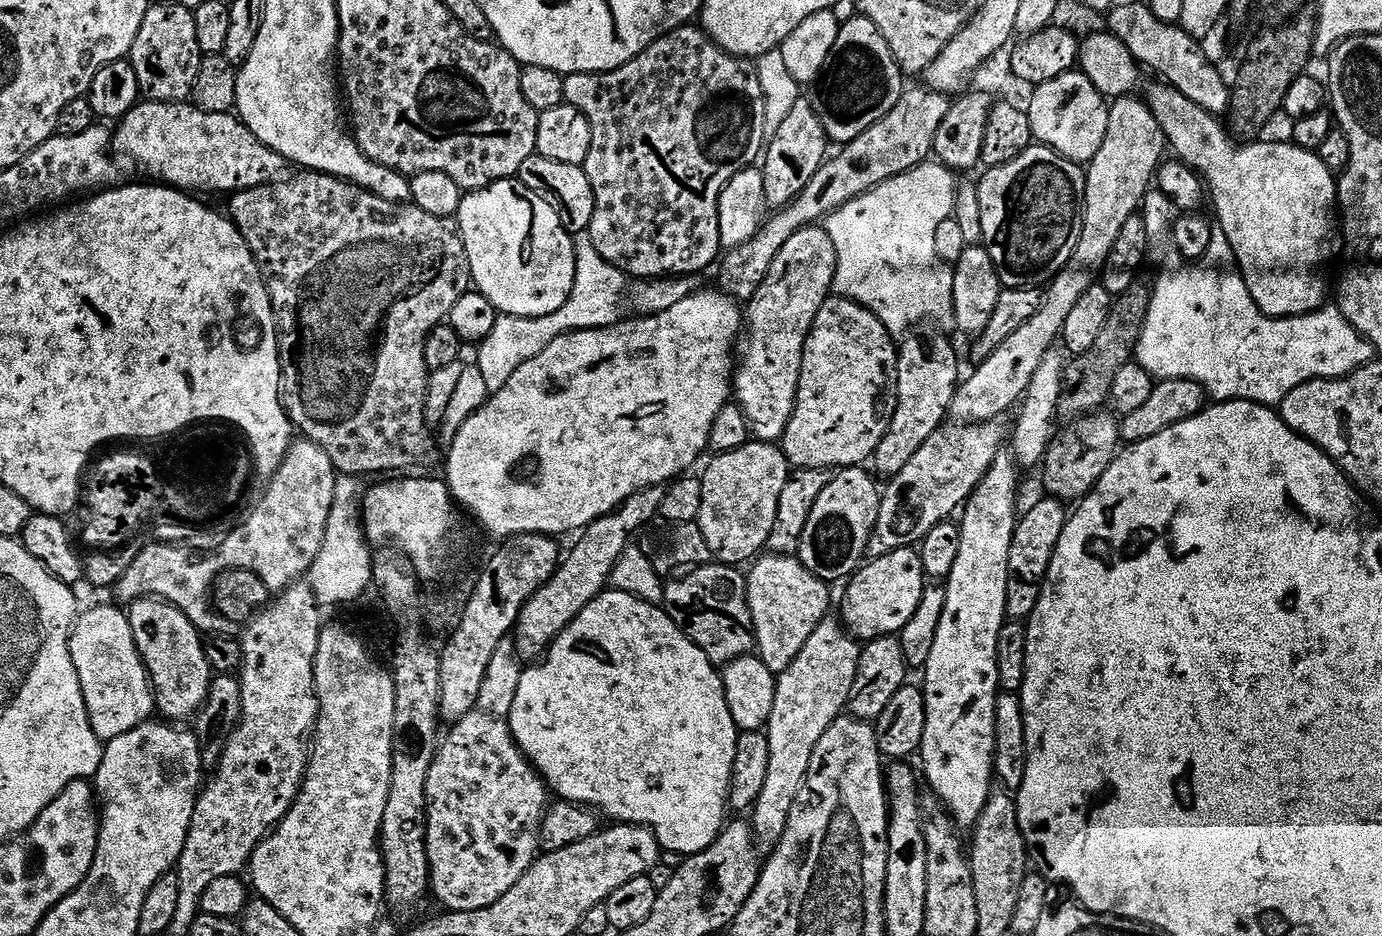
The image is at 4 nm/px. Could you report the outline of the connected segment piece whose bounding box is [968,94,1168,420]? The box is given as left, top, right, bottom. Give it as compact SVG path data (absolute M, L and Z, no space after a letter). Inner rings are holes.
M1121 96L1109 107L1106 138L1098 154L1086 166L1087 186L1082 234L1078 238L1074 254L1047 285L1048 297L1045 298L1044 305L1029 318L1028 325L1025 328L1015 327L1004 343L981 361L979 369L968 382L968 394L976 399L978 410L985 415L985 419L998 418L998 415L1006 413L1016 403L1023 401L1035 380L1038 369L1036 359L1046 355L1048 347L1055 340L1057 343L1058 337L1064 331L1066 318L1070 318L1070 310L1074 310L1084 291L1093 287L1116 240L1126 230L1124 228L1132 213L1136 210L1138 212L1141 207L1144 197L1142 186L1149 182L1150 174L1157 172L1164 152L1168 150L1167 138L1158 121L1148 120L1151 105L1136 96Z

